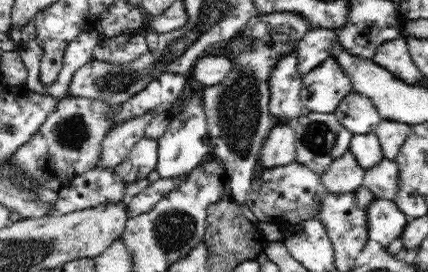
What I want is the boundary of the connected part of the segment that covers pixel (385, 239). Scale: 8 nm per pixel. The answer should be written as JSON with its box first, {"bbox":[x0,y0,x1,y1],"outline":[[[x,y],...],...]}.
{"bbox":[366,198,409,247],"outline":[[[378,198],[370,201],[366,210],[368,240],[380,242],[386,247],[389,242],[402,234],[409,218],[400,212],[395,202]]]}

